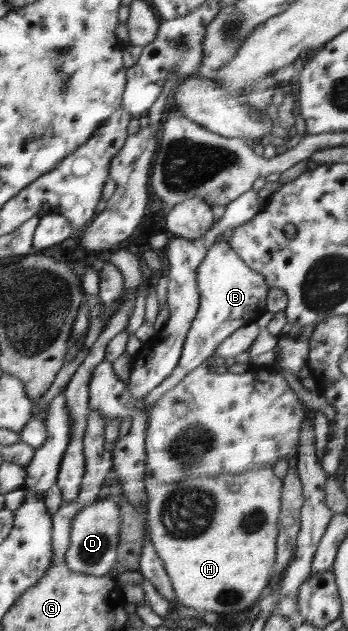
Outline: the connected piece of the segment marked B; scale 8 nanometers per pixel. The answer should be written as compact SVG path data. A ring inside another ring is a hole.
M219 239L207 251L206 257L196 269L196 286L200 293L199 309L188 330L184 351L169 380L147 394L146 406L154 404L154 400L158 400L162 394L178 384L196 366L206 363L206 359L211 357L216 346L234 330L256 324L267 313L267 295L270 287L260 273L246 266L246 263L230 248L228 242Z

